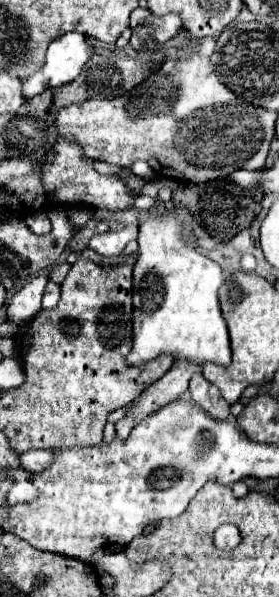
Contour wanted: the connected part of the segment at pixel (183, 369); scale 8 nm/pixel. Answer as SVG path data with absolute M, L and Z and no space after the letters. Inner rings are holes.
M181 360L181 362L175 362L171 366L171 370L155 384L151 384L143 396L131 406L129 414L135 416L135 422L143 420L145 416L153 414L155 410L163 408L165 404L181 398L181 394L189 388L189 380L191 376L199 372L199 366L187 362L187 360Z

